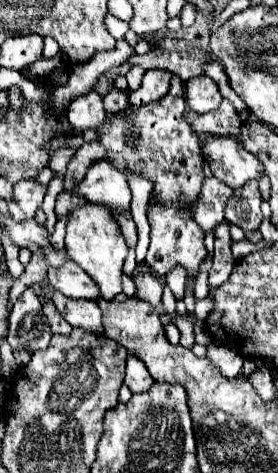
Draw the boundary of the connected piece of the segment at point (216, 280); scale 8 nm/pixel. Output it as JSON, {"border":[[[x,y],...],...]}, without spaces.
{"border":[[[220,223],[214,229],[214,261],[212,261],[212,269],[210,269],[210,277],[208,277],[208,287],[216,289],[216,285],[222,285],[226,281],[226,277],[230,277],[232,267],[234,267],[234,257],[230,251],[232,239],[230,239],[230,231],[228,231],[228,223]]]}

